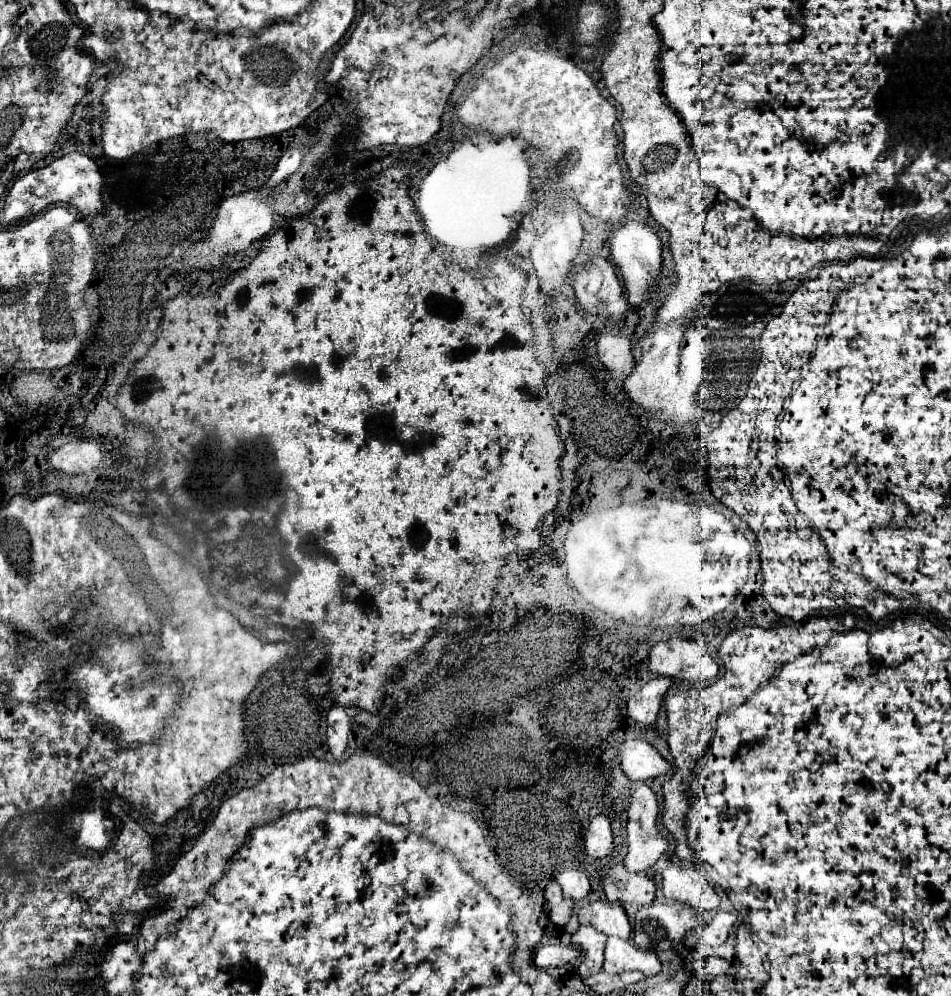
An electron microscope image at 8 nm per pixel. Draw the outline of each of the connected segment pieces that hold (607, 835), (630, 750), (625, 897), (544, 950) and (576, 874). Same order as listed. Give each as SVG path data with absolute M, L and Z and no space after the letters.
M596 815L590 821L590 827L584 837L584 849L590 857L600 859L612 853L612 831L610 831L610 819L606 815Z
M624 741L622 743L622 771L630 781L646 781L670 771L668 761L646 741Z
M622 863L612 865L608 875L604 877L604 893L610 903L636 903L646 905L654 901L656 885L644 873L626 871Z
M540 945L534 949L534 965L540 969L562 967L580 957L576 947L562 947L562 945Z
M566 869L556 875L556 883L562 887L564 897L570 899L584 899L590 891L590 883L584 871L578 869Z

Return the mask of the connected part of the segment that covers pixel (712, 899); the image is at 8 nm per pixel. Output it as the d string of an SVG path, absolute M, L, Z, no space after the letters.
M680 865L662 871L662 891L666 899L692 905L694 909L714 911L718 909L718 895L706 881L704 873L696 867Z

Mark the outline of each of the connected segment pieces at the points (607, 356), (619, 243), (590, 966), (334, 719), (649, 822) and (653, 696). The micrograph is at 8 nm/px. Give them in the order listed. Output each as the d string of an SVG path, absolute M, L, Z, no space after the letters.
M600 335L598 337L598 357L600 361L608 367L608 371L614 373L614 377L618 379L618 383L622 385L624 377L634 369L634 357L630 353L630 339L624 335Z
M626 219L614 229L614 235L610 241L610 257L614 259L616 267L622 273L626 293L628 293L628 303L632 307L640 307L646 299L648 287L652 287L652 283L654 283L654 279L662 267L662 243L660 243L660 239L642 221Z
M580 925L578 931L572 935L572 943L580 945L584 951L584 961L580 963L578 971L582 977L594 975L602 969L604 963L604 945L606 945L606 935L598 933L590 925Z
M332 707L328 713L328 733L327 745L336 759L342 757L348 745L348 735L350 735L350 717L342 707Z
M640 785L628 807L628 819L640 821L644 827L656 827L658 801L648 785Z
M658 677L648 681L636 695L628 699L628 715L644 725L650 725L656 721L656 715L660 711L660 703L664 699L664 693L672 685L672 679Z

